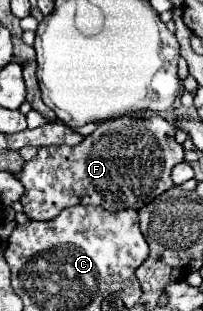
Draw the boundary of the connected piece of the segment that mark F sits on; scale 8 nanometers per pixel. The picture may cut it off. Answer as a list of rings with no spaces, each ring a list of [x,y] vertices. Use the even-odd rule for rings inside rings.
[[[150,115],[150,117],[118,117],[118,119],[110,119],[110,121],[106,121],[106,123],[100,123],[98,125],[98,129],[92,133],[92,135],[88,135],[88,137],[84,137],[84,141],[80,143],[80,145],[76,145],[76,147],[68,147],[68,145],[64,145],[64,147],[40,147],[38,149],[38,155],[32,159],[32,161],[28,161],[26,163],[26,167],[22,169],[22,173],[20,173],[20,183],[26,187],[26,195],[22,197],[22,207],[24,207],[24,213],[28,215],[28,219],[32,219],[32,221],[48,221],[48,219],[54,219],[56,215],[58,215],[58,211],[62,211],[62,209],[66,209],[66,207],[72,207],[72,205],[102,205],[106,211],[122,211],[122,209],[142,209],[146,203],[150,203],[156,195],[160,195],[160,193],[164,193],[164,191],[168,191],[170,187],[174,187],[174,183],[172,183],[172,179],[170,179],[170,171],[172,171],[172,167],[178,163],[178,161],[182,161],[184,159],[184,149],[182,149],[182,145],[178,145],[176,141],[174,141],[174,133],[176,133],[176,127],[172,125],[172,123],[168,123],[166,119],[162,119],[162,117],[158,117],[158,115]]]

